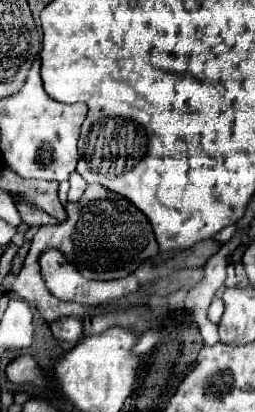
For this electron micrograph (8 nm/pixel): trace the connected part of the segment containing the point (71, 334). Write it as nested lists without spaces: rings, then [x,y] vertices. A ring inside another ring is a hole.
[[[62,317],[50,327],[54,337],[60,341],[78,341],[78,337],[82,335],[82,321],[78,317]]]

